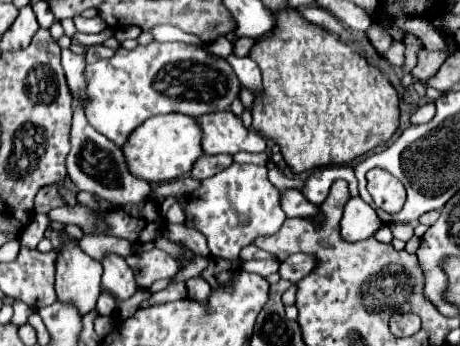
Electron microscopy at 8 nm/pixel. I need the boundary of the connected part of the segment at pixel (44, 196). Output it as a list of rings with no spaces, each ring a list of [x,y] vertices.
[[[57,183],[39,189],[39,193],[35,195],[35,201],[33,201],[35,203],[35,213],[49,213],[53,207],[65,205],[65,201],[61,201],[63,197],[57,191],[59,191]]]

